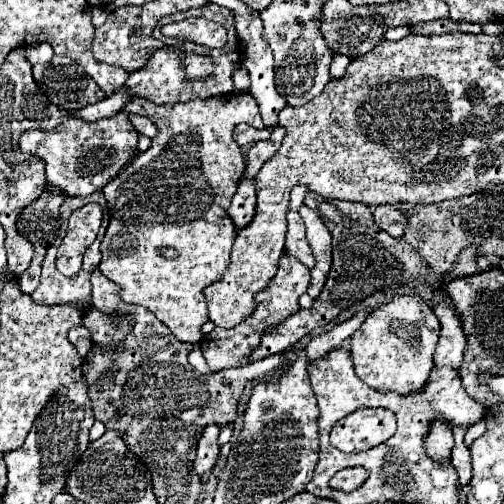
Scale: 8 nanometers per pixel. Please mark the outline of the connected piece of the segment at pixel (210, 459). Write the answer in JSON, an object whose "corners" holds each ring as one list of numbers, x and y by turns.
{"corners":[[209,425,205,427,201,439,199,439,199,445,197,445,197,457,195,457,195,463,193,463,193,471,205,479,217,465,219,461,219,443,217,443,217,437,219,437,219,427,217,425]]}

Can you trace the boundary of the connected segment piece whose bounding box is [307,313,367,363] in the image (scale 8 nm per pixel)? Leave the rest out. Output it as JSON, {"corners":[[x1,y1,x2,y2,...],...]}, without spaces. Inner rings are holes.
{"corners":[[357,313,355,317,335,325,331,331,313,337,307,345,307,361,313,363,313,361,325,357,327,353,331,353,333,349,337,349,345,339,349,339,353,335,355,329,359,329,359,325,365,321,365,317,367,317,367,313]]}

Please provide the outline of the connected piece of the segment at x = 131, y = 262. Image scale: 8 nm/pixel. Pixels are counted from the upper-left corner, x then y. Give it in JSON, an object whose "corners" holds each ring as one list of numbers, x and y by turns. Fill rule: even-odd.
{"corners":[[249,93,191,99,177,105,155,105,149,99,133,97,123,107,123,111,149,117,161,131,161,143,151,143,145,153,139,153,127,169,123,169,111,183,101,189,107,199,111,221,101,241,103,259,99,263,99,269,105,277,113,279,113,283,119,285,121,299,125,303,147,307,161,323,171,329,171,333,179,341,199,343,203,337,201,327,209,321,203,289,221,279,221,275,229,267,229,255,235,239,235,225,227,215,227,209,243,175,245,161,241,147,231,139,231,133,239,123,255,125,257,129,273,127,265,127,259,115,259,107],[161,247,173,247,177,251,177,257,165,259,159,251]]}

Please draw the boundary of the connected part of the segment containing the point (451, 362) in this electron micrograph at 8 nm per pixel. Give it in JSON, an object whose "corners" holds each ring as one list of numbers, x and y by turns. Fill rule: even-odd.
{"corners":[[437,289,433,295,433,311,441,321,441,333,439,343,435,349,435,367,453,367,459,369,463,363,463,351,465,351,465,335,461,329,461,321,455,315,453,301]]}

